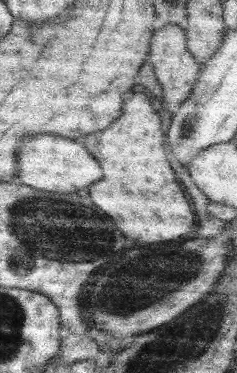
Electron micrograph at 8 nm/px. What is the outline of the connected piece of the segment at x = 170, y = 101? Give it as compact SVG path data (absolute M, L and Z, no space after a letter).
M159 27L159 31L153 33L149 43L147 65L151 65L151 69L155 71L155 79L163 93L161 103L157 107L165 111L173 111L187 101L187 97L191 95L193 83L197 83L195 79L199 77L199 71L201 71L201 65L195 63L187 53L187 37L185 37L185 31L181 31L179 27Z

